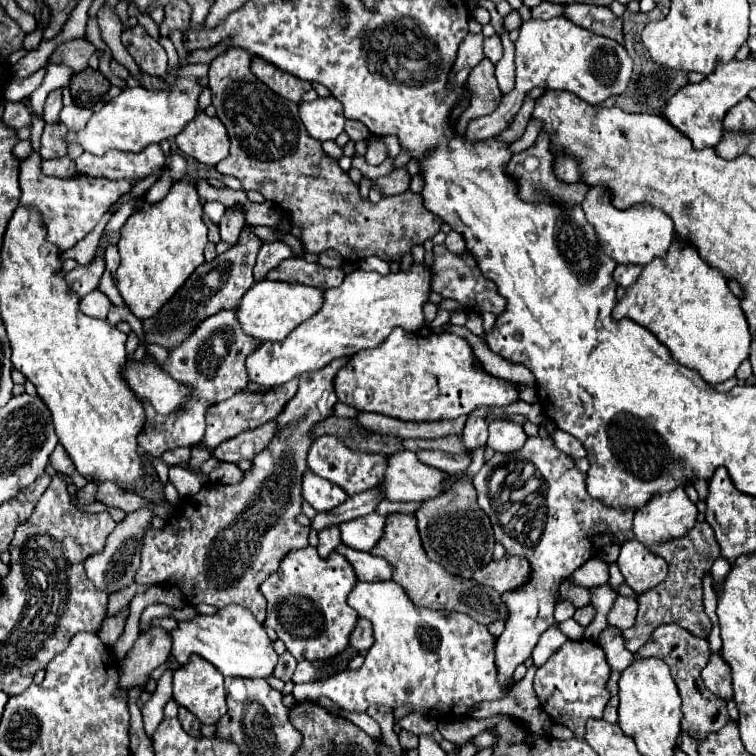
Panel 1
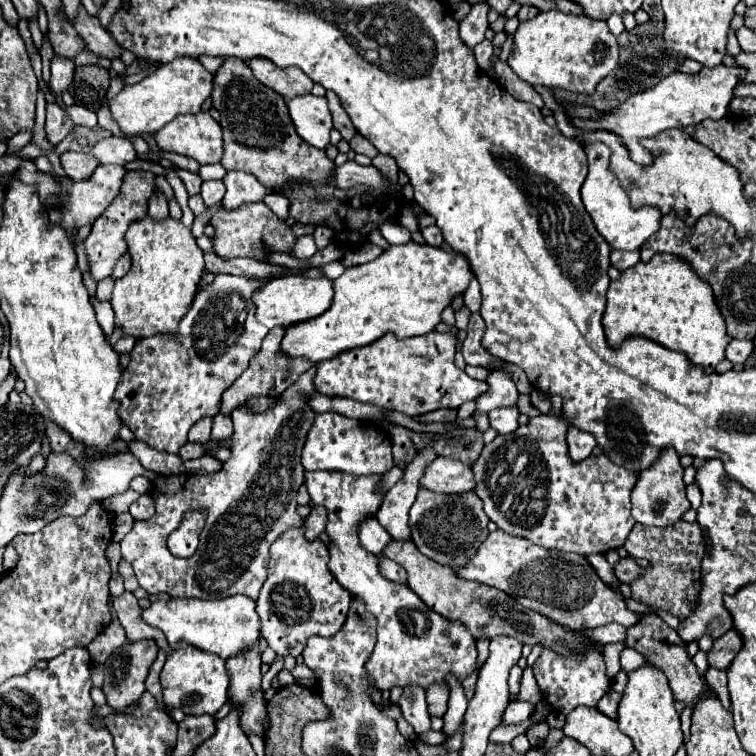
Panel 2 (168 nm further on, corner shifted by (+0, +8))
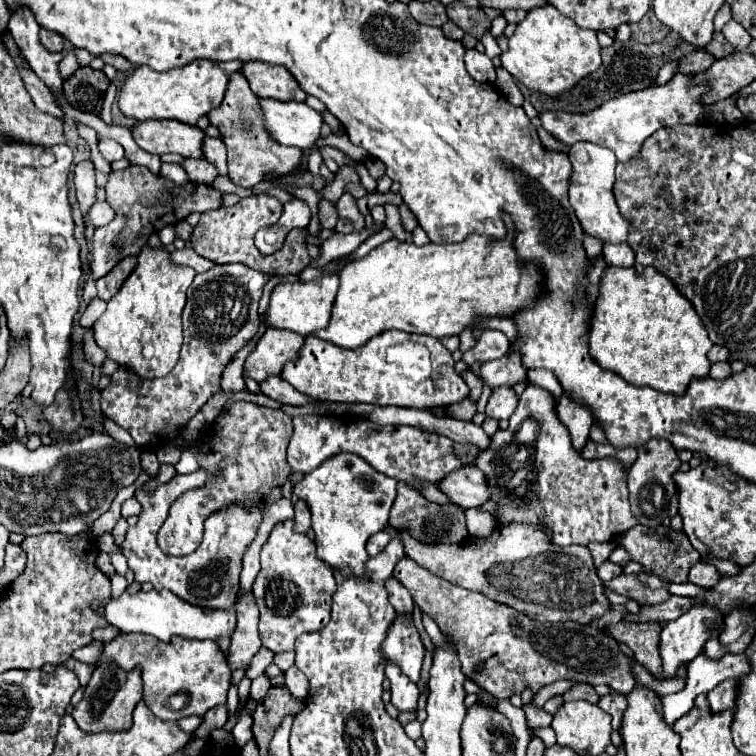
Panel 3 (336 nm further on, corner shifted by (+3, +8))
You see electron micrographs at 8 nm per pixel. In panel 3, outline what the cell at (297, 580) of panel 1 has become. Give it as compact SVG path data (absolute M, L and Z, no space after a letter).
M292 521L276 523L260 555L262 571L254 583L254 597L260 609L260 639L274 653L294 651L294 641L302 633L318 631L328 625L336 579L326 563L316 557L316 545L308 535L294 531Z

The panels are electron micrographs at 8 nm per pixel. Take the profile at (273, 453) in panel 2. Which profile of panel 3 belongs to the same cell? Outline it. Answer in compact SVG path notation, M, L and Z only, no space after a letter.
M142 451L140 467L148 475L148 481L142 483L136 489L136 499L142 505L142 513L140 513L138 525L128 529L126 539L122 543L122 553L128 559L128 567L132 569L136 581L138 583L150 581L156 591L168 589L168 591L172 591L174 595L178 595L180 599L184 599L192 605L210 607L210 609L228 607L228 603L232 603L232 599L236 597L236 591L240 589L242 557L258 535L258 527L264 519L264 507L282 499L282 487L272 487L270 493L260 497L252 507L244 507L242 503L232 503L228 507L222 507L222 509L214 511L206 519L202 545L186 557L170 557L158 547L156 533L162 527L172 503L180 495L184 495L186 491L196 489L196 487L204 487L210 473L208 471L194 471L194 473L188 473L188 475L176 475L168 483L162 483L156 489L148 489L148 483L154 481L158 477L158 471L160 471L160 463L158 463L156 453Z

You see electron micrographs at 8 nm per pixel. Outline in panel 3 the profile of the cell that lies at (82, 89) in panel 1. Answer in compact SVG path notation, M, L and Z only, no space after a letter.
M80 67L72 77L64 81L64 95L76 109L100 115L108 83L110 81L104 71Z

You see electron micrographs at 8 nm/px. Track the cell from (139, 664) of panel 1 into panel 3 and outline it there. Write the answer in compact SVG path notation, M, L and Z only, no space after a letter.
M106 661L96 665L92 681L86 685L84 699L74 707L72 717L80 725L82 731L96 733L96 731L116 731L116 729L128 729L132 725L132 711L136 703L142 699L142 673L140 667L134 667L134 671L122 671L116 667L114 661Z

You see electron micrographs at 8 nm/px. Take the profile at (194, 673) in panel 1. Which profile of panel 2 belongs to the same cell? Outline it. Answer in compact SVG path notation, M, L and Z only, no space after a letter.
M189 643L181 645L185 647L179 647L167 655L167 661L159 675L163 687L163 703L165 707L181 709L185 715L215 715L227 701L229 675L225 671L225 661L219 659L219 655L199 651Z

